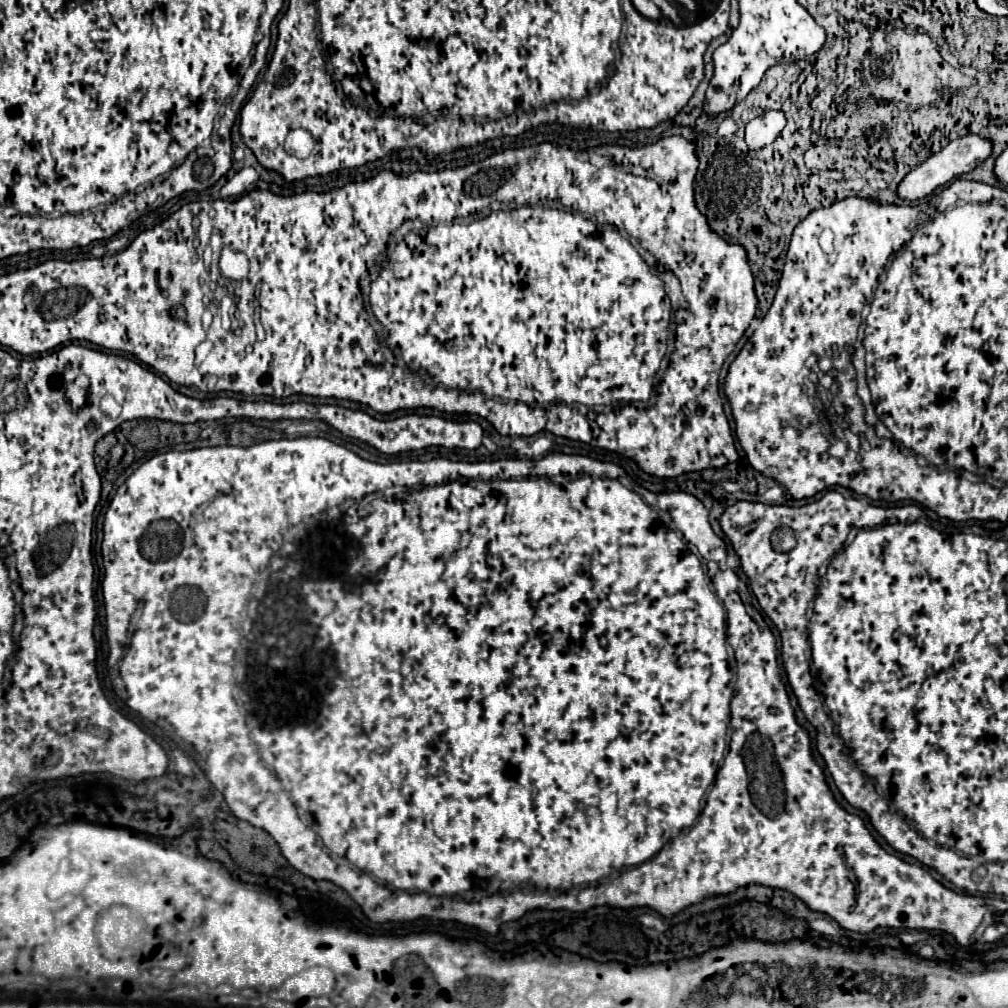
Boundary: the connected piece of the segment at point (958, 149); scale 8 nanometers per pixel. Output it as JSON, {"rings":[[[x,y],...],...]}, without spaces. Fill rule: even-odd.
{"rings":[[[967,134],[967,136],[961,136],[953,142],[949,142],[941,152],[933,154],[929,160],[925,160],[919,168],[915,168],[913,172],[909,172],[905,176],[905,180],[899,184],[897,188],[897,194],[903,198],[903,200],[921,200],[925,196],[929,196],[935,188],[975,170],[977,166],[981,166],[993,152],[993,142],[985,136],[979,136],[979,134]]]}

